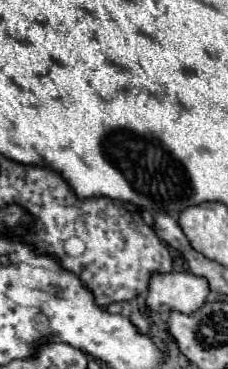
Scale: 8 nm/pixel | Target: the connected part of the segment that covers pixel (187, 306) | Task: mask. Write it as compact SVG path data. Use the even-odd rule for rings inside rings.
M172 271L172 273L152 273L148 283L146 305L160 311L180 311L194 313L208 297L208 281L196 277L190 271Z

